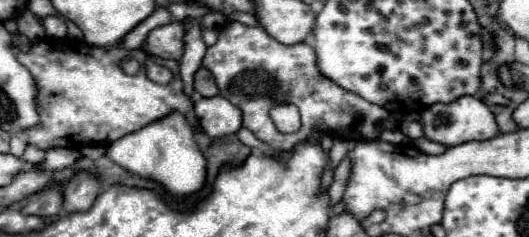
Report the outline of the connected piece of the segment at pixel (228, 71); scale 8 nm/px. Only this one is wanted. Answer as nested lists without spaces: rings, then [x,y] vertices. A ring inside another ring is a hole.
[[[230,21],[218,29],[218,41],[206,49],[202,65],[210,69],[220,89],[220,95],[226,97],[232,105],[242,111],[242,125],[264,143],[274,149],[288,151],[296,143],[308,139],[312,127],[318,127],[334,137],[342,139],[374,139],[382,129],[394,129],[396,121],[390,119],[390,113],[378,105],[364,101],[362,97],[340,89],[336,83],[328,81],[316,67],[316,53],[308,43],[284,45],[272,39],[262,27],[242,25]],[[276,103],[294,103],[302,115],[302,127],[296,133],[276,131],[268,111]]]

